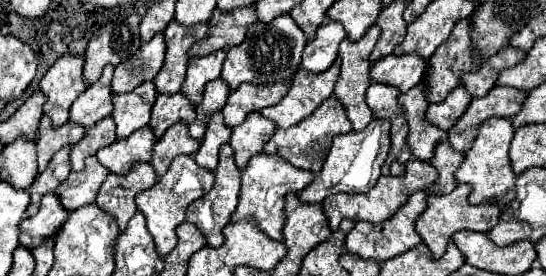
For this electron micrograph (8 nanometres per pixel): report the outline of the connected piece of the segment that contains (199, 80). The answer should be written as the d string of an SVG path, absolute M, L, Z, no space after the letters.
M217 50L209 56L193 56L189 60L187 78L183 82L181 92L189 100L193 100L193 104L199 104L203 100L203 86L221 74L221 66L223 66L225 56L227 56L227 50Z

